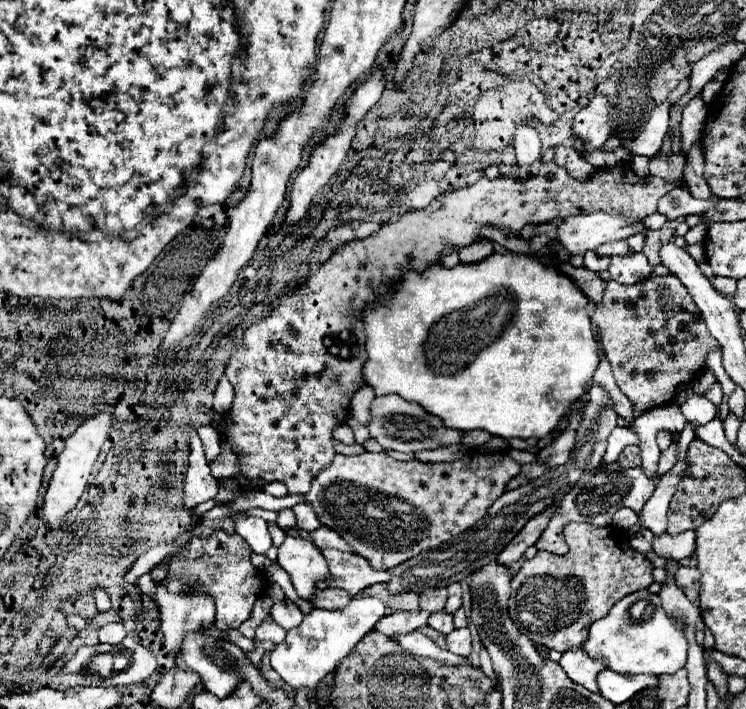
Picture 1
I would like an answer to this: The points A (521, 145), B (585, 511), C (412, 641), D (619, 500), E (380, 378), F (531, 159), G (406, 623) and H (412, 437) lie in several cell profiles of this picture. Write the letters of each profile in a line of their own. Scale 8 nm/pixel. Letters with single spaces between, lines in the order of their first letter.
A F
B D
C
E
G
H

